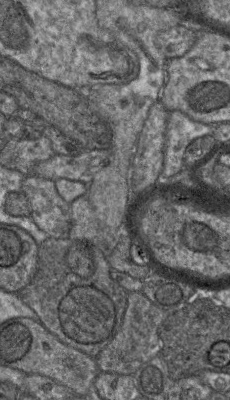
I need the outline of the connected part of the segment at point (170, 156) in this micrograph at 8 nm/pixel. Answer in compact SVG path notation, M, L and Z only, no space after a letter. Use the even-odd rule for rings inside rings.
M179 110L169 112L161 178L170 178L180 172L184 168L187 146L196 138L213 135L214 126L194 121Z

